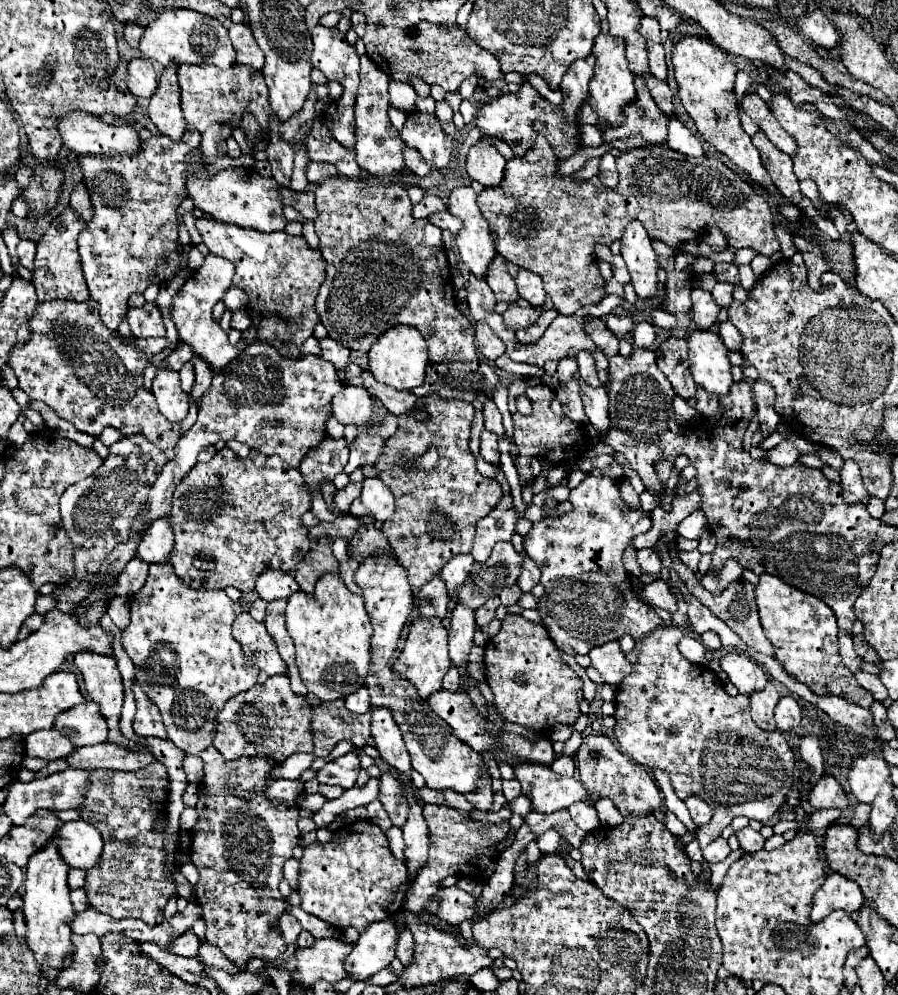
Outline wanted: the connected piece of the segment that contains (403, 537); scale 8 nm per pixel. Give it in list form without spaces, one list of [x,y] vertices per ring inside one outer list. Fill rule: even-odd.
[[[426,395],[422,397],[420,409],[430,415],[430,421],[416,423],[410,419],[410,413],[400,415],[400,427],[392,435],[392,447],[388,447],[388,455],[382,455],[376,463],[382,471],[378,477],[396,497],[396,513],[382,525],[380,531],[384,531],[384,537],[394,549],[398,561],[406,567],[408,583],[414,589],[420,589],[434,575],[438,575],[452,557],[472,551],[478,519],[488,515],[502,499],[502,487],[498,481],[478,473],[474,455],[468,447],[470,425],[476,413],[472,403]],[[430,443],[440,451],[436,471],[402,471],[394,465],[400,457],[420,457]]]

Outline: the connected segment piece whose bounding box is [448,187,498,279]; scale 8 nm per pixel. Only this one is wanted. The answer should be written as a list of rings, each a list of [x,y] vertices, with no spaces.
[[[458,187],[448,197],[448,211],[462,219],[464,227],[456,235],[456,247],[462,263],[478,279],[486,279],[492,259],[498,255],[490,227],[476,203],[472,187]]]

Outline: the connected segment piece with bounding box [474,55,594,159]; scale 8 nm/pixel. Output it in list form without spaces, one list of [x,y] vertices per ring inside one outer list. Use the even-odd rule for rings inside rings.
[[[588,55],[588,59],[580,59],[572,63],[572,67],[566,71],[560,83],[560,91],[564,93],[562,105],[546,103],[546,99],[530,85],[522,85],[518,93],[504,93],[498,99],[490,99],[476,115],[474,125],[490,137],[500,137],[506,141],[514,155],[524,155],[535,143],[530,143],[530,137],[534,133],[542,133],[548,137],[554,153],[558,159],[570,157],[580,147],[580,121],[578,111],[584,105],[584,99],[588,95],[588,83],[592,81],[592,69],[594,69],[594,55]]]

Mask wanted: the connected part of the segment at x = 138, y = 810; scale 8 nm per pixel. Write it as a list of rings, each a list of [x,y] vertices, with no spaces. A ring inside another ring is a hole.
[[[156,761],[148,767],[124,773],[124,771],[100,771],[88,789],[86,803],[80,809],[82,817],[90,821],[104,839],[104,851],[100,861],[88,869],[86,885],[88,901],[100,913],[108,913],[116,919],[140,919],[146,925],[156,925],[158,909],[176,893],[172,875],[166,875],[162,865],[162,833],[152,833],[154,819],[166,811],[168,799],[168,773],[166,767]]]

